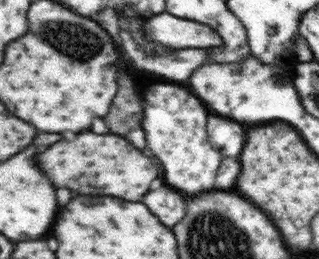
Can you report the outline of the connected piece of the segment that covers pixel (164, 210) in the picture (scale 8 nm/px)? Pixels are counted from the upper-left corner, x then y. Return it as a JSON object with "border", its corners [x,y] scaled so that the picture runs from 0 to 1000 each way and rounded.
{"border":[[[517,718],[473,734],[473,749],[461,749],[461,764],[448,764],[448,788],[473,795],[473,811],[486,811],[486,834],[511,842],[511,857],[524,857],[524,873],[549,873],[580,834],[574,764]]]}

